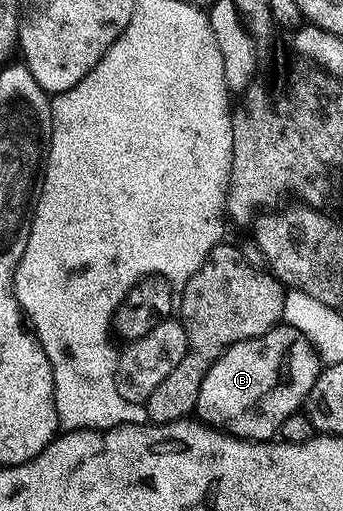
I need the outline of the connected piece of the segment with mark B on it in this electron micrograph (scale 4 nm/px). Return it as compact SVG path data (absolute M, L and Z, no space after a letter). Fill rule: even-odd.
M280 323L263 336L242 340L226 348L201 382L194 415L208 428L218 428L220 432L237 440L270 441L280 431L282 423L304 407L309 390L313 390L313 382L320 371L320 358L305 334L287 323Z

